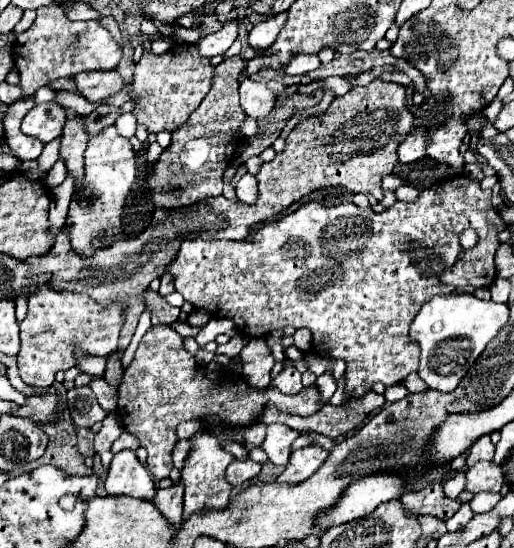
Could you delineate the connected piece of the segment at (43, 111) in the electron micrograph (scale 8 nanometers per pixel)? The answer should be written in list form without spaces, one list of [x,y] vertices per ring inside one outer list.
[[[42,102],[36,104],[26,114],[26,118],[22,120],[22,132],[46,144],[60,136],[60,128],[64,128],[64,120],[66,120],[66,110],[58,102]]]

